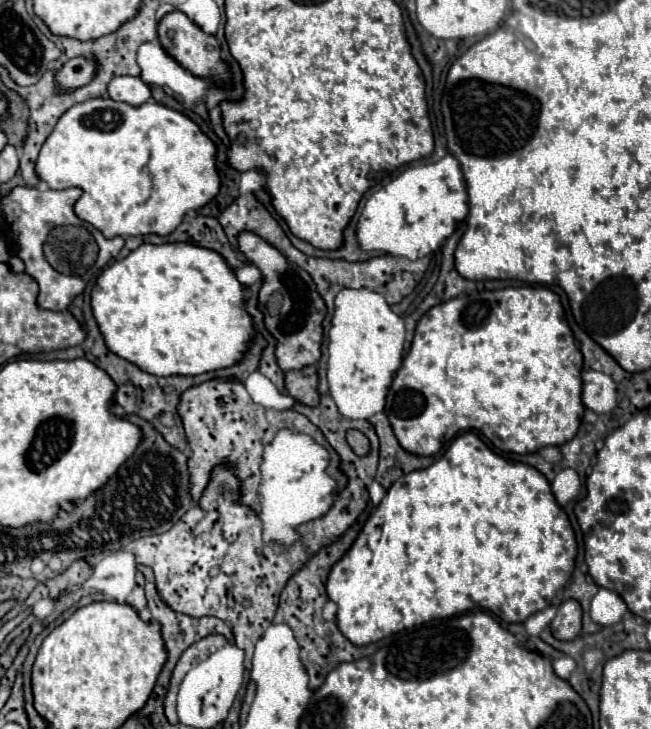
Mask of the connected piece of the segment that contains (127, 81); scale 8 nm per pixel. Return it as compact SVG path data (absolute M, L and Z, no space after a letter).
M129 75L115 77L109 83L107 93L113 101L125 101L129 105L141 105L151 97L149 85L143 83L139 77L129 77Z

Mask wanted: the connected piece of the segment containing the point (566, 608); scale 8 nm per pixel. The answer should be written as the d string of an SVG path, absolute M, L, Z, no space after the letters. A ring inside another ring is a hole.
M575 599L563 601L557 607L557 615L551 621L551 631L555 639L573 641L581 633L581 605Z

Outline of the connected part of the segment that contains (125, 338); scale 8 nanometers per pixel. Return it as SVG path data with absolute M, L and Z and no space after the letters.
M165 243L165 245L141 245L139 249L131 251L131 255L127 255L121 261L115 261L113 265L105 267L103 273L97 277L97 283L91 291L91 309L93 309L93 317L99 325L99 331L103 333L103 339L107 341L107 349L111 349L111 353L131 361L133 365L137 365L139 369L143 369L145 373L157 375L157 377L169 377L169 375L201 375L207 371L215 371L215 369L223 369L223 367L231 367L235 365L243 353L249 347L249 339L253 335L253 325L251 325L251 317L245 313L243 309L243 287L241 283L235 279L233 271L229 269L229 265L225 263L225 259L209 249L197 247L193 243Z

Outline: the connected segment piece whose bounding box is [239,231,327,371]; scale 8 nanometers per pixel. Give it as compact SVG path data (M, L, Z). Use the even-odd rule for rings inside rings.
M251 231L239 233L239 253L251 265L255 265L263 275L263 285L259 291L259 309L265 315L265 329L275 337L275 357L281 371L301 369L313 365L321 357L321 321L325 315L325 303L315 291L315 285L307 271L299 269L295 263L277 251L273 245L267 245L259 235Z

